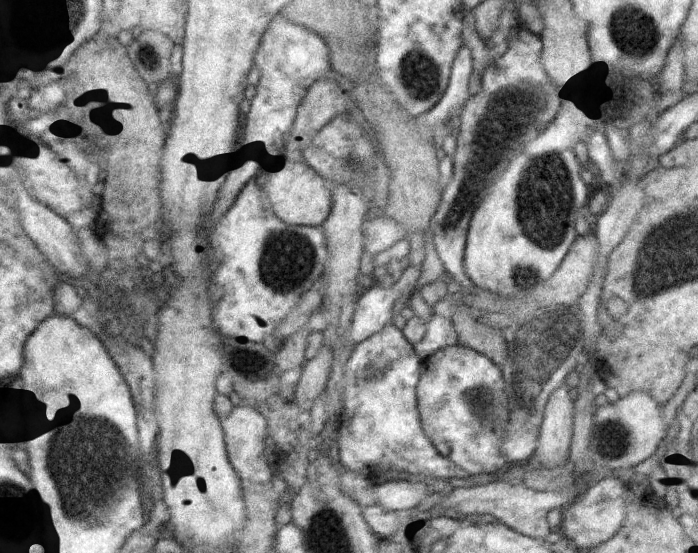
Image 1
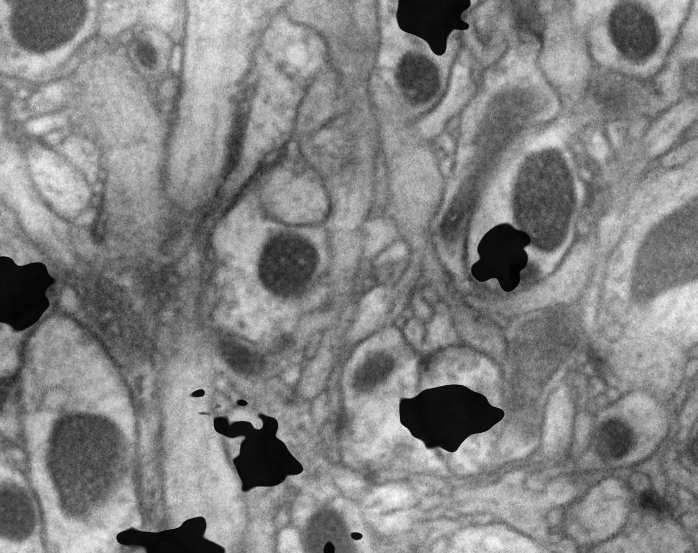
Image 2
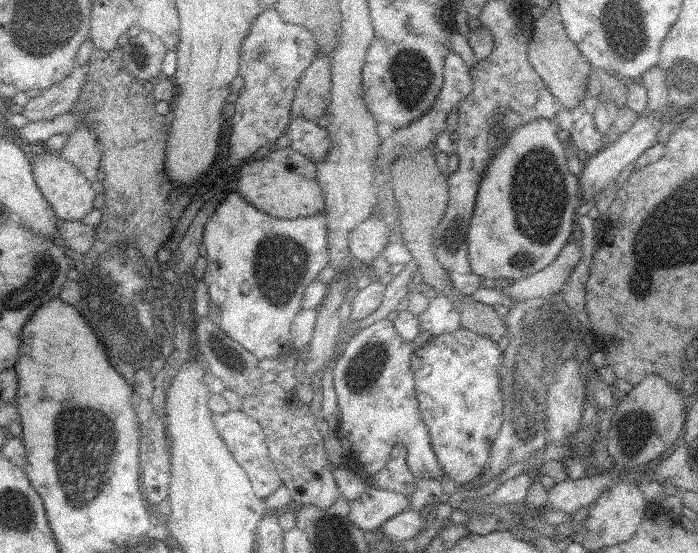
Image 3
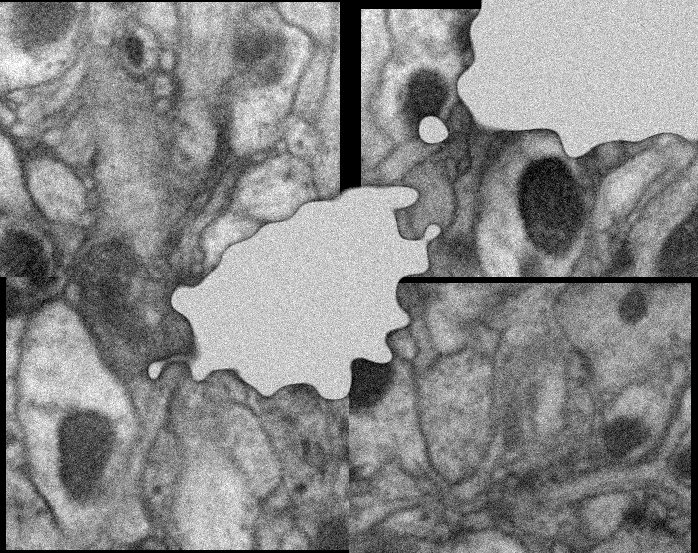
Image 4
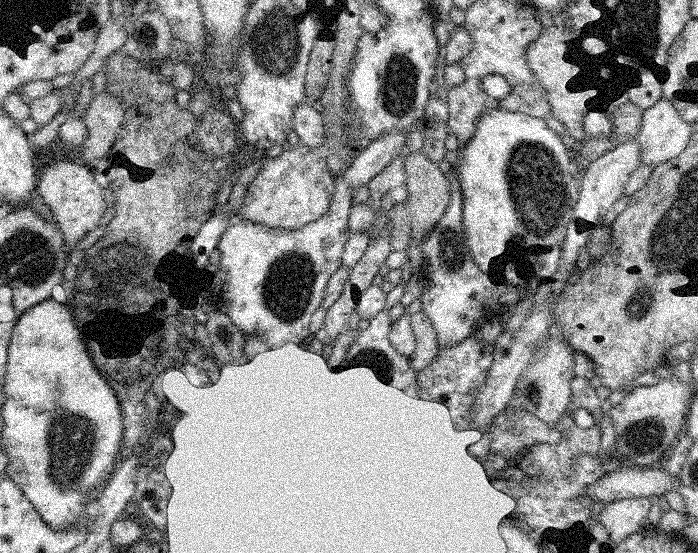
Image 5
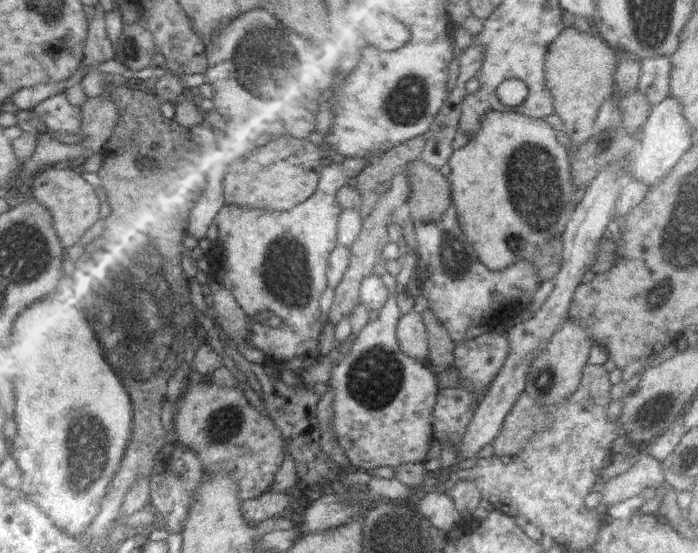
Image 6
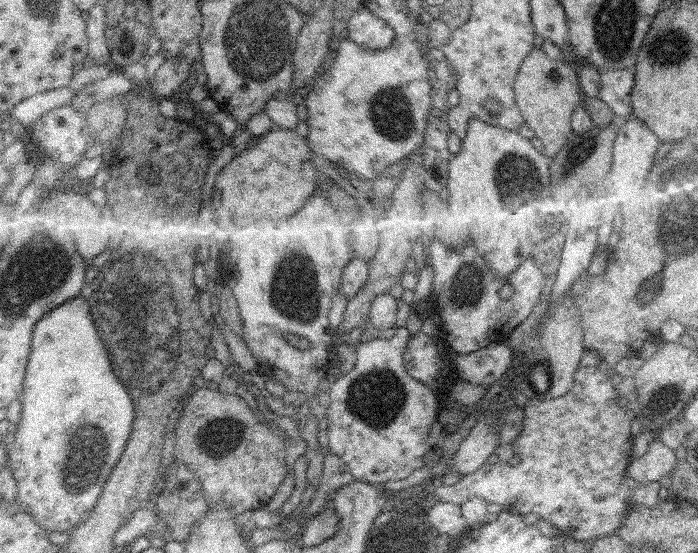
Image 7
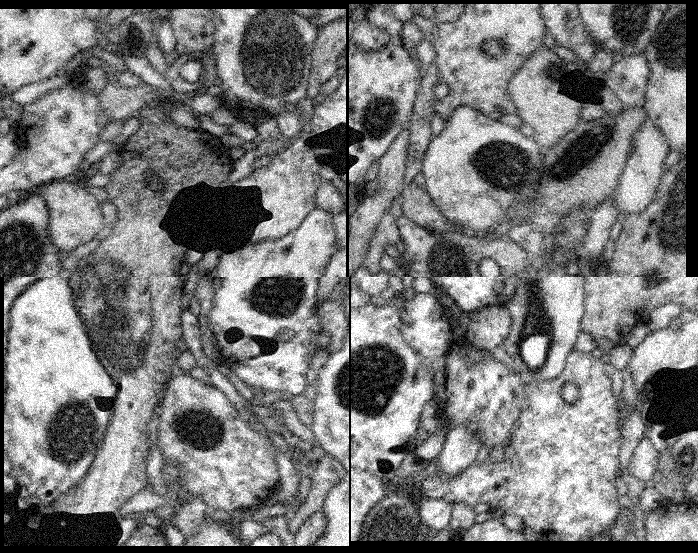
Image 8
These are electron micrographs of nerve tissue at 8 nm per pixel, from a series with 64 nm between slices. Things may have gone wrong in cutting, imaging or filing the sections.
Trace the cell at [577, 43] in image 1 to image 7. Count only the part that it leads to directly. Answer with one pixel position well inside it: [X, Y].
[547, 93]

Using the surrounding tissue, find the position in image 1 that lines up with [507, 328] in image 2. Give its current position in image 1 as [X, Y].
[507, 328]

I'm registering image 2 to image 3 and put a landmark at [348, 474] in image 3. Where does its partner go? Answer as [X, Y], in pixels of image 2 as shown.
[347, 472]

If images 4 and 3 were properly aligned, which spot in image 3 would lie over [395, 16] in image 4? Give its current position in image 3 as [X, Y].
[376, 0]

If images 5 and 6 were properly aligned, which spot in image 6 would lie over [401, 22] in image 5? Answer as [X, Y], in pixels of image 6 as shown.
[417, 37]

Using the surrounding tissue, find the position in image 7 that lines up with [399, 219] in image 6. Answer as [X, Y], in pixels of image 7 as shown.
[417, 243]

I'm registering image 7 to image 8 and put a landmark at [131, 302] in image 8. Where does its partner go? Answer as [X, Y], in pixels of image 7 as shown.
[154, 315]

